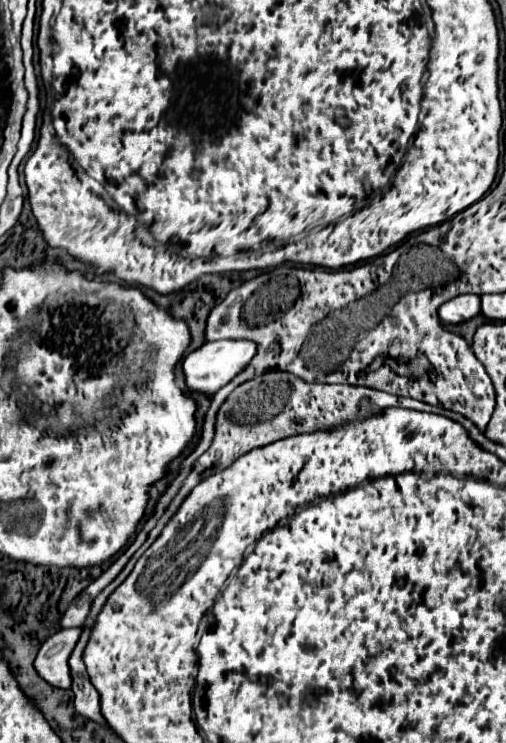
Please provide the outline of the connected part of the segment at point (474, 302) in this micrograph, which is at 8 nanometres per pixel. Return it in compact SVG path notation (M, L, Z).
M457 295L455 299L441 305L439 317L445 323L463 323L479 315L481 311L481 297L479 295Z

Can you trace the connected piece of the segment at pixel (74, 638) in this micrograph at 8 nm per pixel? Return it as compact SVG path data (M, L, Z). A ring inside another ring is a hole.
M81 627L61 629L41 645L35 659L35 669L53 687L61 687L61 689L71 687L69 657L73 653L75 643L79 641L81 631L83 631Z

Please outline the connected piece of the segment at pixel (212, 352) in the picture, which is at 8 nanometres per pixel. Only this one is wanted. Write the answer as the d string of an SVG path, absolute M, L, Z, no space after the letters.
M223 339L223 341L211 341L205 343L203 347L191 351L183 359L183 373L185 373L185 383L189 391L199 391L199 393L217 393L223 385L227 385L237 373L241 373L251 359L257 353L257 345L249 339Z

